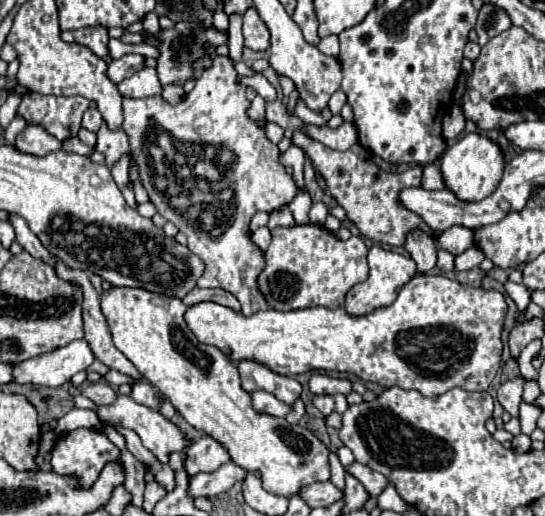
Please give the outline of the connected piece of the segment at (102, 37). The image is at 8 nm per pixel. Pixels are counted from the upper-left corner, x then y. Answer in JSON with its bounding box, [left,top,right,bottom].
[61,26,109,58]

